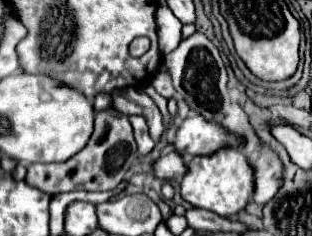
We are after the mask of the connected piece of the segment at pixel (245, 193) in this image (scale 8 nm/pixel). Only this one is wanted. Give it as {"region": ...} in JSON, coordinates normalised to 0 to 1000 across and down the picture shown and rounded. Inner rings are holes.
{"region":[[[766,619],[702,627],[670,661],[625,661],[599,678],[599,737],[580,763],[580,831],[625,881],[676,890],[702,915],[747,915],[779,890],[811,822],[811,712]]]}

